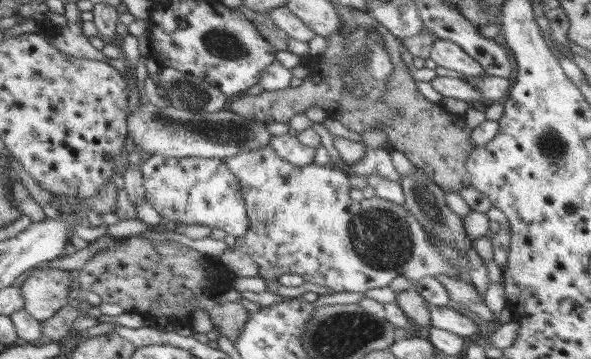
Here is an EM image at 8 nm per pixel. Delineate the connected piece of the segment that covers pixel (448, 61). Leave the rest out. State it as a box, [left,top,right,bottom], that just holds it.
[430,38,486,79]

